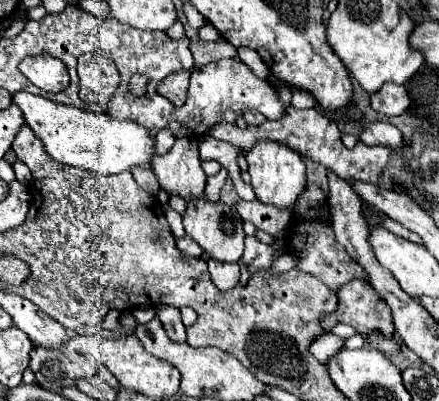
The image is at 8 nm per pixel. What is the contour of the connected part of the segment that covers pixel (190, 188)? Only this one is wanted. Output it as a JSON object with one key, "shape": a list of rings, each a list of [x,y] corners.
{"shape":[[[176,138],[172,150],[154,158],[154,174],[162,188],[182,196],[186,202],[200,198],[206,184],[206,174],[200,166],[198,140]]]}

